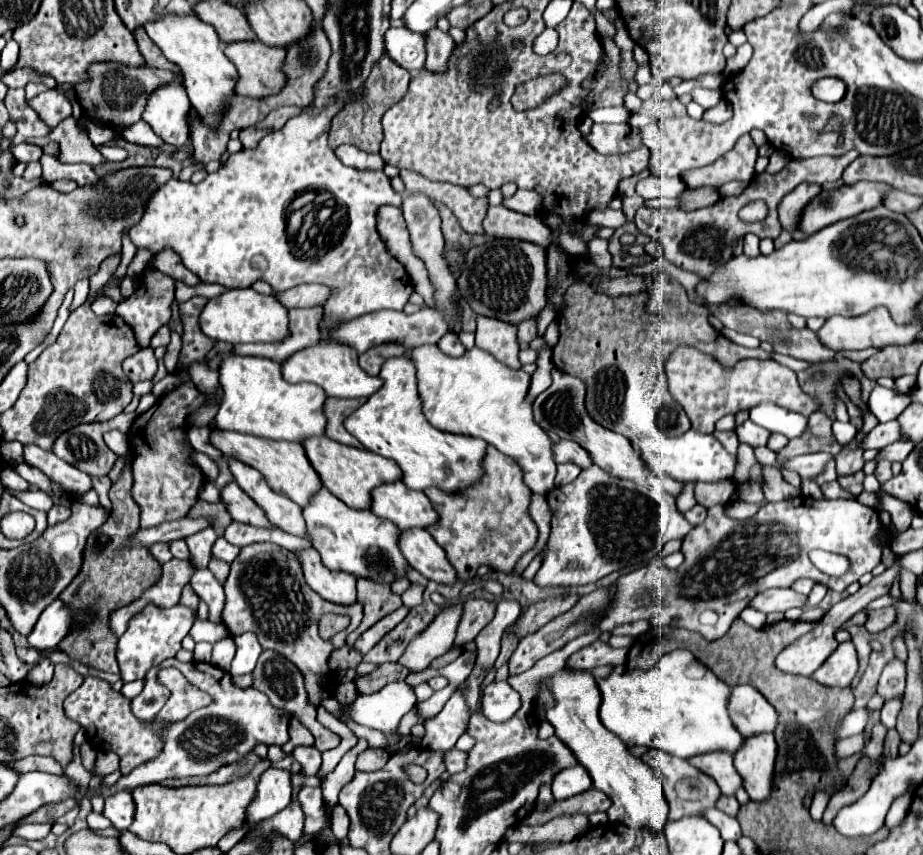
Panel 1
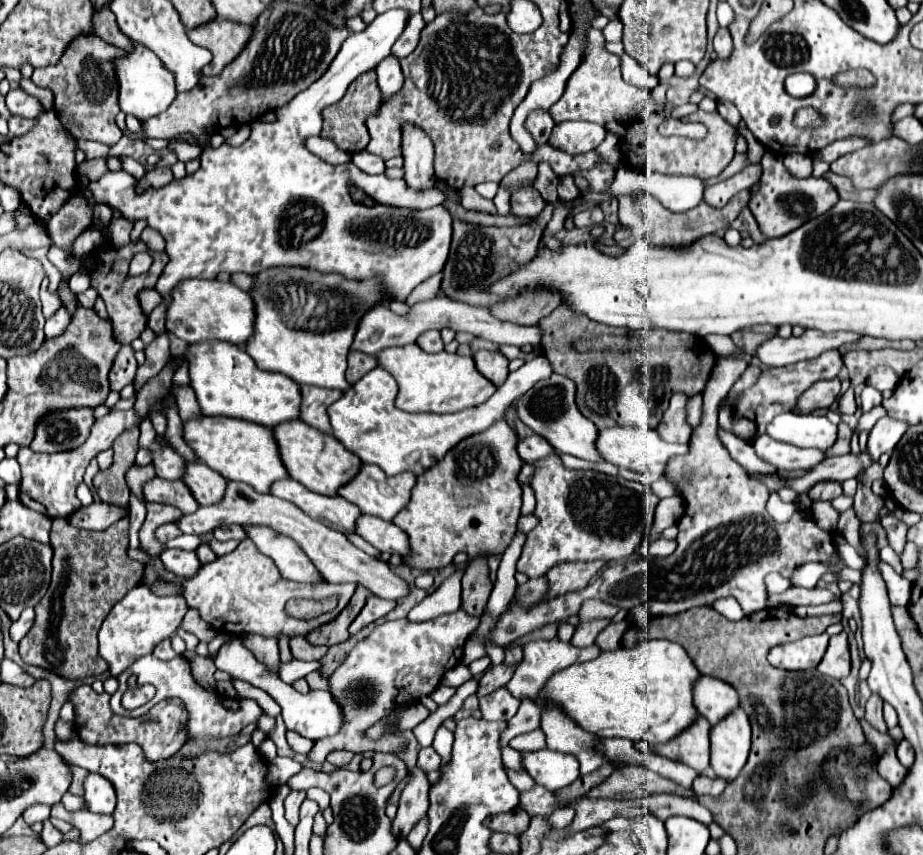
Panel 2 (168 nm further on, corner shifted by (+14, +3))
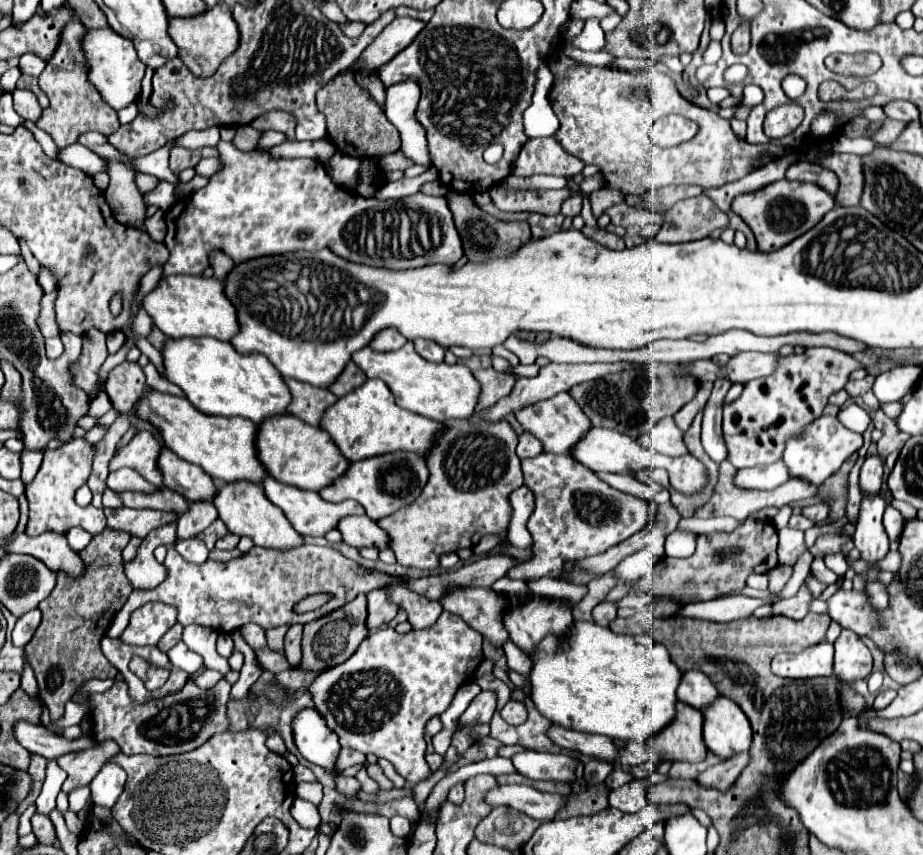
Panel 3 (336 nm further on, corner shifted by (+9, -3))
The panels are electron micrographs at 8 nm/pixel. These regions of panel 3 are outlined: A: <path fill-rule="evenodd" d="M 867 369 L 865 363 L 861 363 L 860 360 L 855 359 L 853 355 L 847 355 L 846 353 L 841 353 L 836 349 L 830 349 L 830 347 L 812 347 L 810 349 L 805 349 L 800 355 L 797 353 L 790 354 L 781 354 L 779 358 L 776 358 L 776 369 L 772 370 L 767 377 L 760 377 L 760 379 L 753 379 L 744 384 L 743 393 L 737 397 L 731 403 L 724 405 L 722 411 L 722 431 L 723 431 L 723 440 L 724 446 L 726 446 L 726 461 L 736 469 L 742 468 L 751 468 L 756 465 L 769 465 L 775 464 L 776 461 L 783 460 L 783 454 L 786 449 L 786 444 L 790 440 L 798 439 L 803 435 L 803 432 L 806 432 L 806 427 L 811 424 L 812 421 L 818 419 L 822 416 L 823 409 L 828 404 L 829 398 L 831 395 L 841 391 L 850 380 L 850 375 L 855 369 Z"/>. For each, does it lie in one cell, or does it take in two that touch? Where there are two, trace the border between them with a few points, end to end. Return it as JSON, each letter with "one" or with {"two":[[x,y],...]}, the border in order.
{"A":"one"}

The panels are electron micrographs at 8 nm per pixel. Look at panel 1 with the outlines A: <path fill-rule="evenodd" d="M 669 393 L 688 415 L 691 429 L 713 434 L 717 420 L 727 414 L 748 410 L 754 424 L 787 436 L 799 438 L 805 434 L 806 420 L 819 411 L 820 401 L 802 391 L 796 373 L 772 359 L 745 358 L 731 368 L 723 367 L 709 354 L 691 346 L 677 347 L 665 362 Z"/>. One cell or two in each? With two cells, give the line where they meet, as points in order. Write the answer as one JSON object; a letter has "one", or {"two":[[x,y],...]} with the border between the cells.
{"A":{"two":[[748,410],[761,402],[770,402],[801,413],[806,419]]}}

